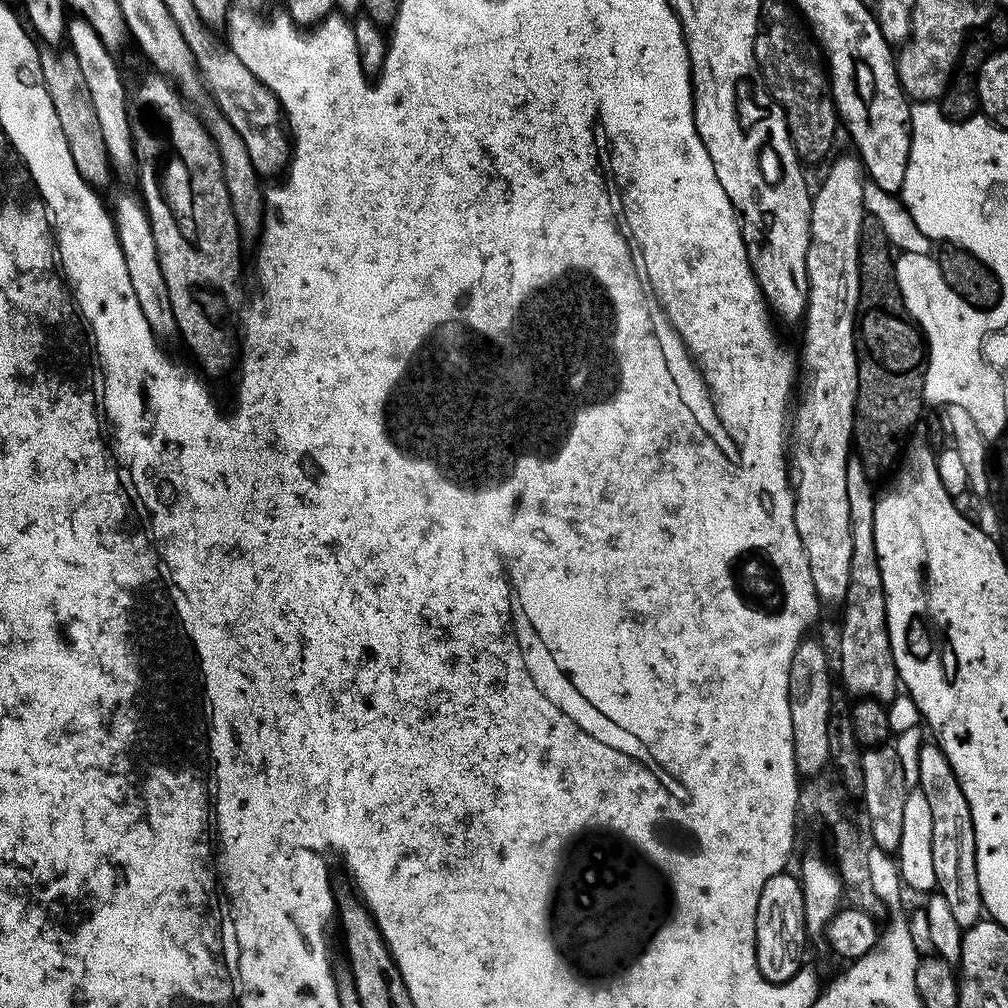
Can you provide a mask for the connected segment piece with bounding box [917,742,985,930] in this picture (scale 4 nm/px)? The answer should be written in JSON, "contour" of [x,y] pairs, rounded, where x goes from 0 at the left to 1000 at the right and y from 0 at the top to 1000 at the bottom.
{"contour":[[[917,736],[911,748],[911,782],[919,788],[924,803],[926,819],[926,851],[929,881],[942,899],[952,922],[966,919],[977,908],[974,887],[970,879],[970,859],[968,858],[968,832],[966,831],[966,812],[962,812],[962,800],[950,772],[938,752],[938,748],[928,736]]]}

